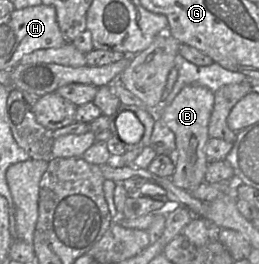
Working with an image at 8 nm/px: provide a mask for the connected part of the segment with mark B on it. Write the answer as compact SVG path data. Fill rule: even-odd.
M186 85L169 105L159 109L158 120L175 134L176 139L176 149L168 155L175 164L175 172L171 180L177 187L188 192L192 192L205 181L205 173L209 164L205 148L210 139L208 126L214 101L214 93L208 88Z

